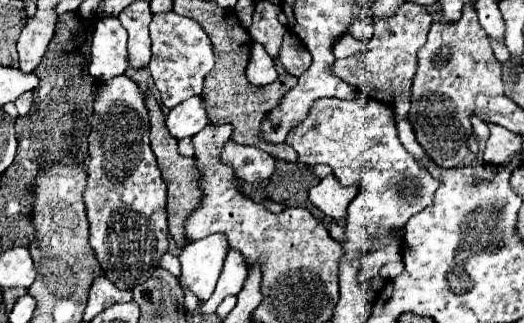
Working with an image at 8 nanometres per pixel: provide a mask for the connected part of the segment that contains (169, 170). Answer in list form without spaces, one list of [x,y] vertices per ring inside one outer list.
[[[151,91],[145,93],[143,97],[145,101],[145,107],[149,111],[149,123],[151,123],[151,149],[157,157],[157,165],[159,165],[159,171],[161,171],[161,177],[167,185],[167,215],[169,215],[169,233],[173,235],[173,239],[179,243],[179,245],[185,245],[187,239],[183,235],[183,223],[189,215],[189,211],[193,211],[193,207],[201,201],[199,197],[199,187],[197,187],[197,171],[195,171],[195,163],[193,159],[187,159],[183,157],[179,151],[177,151],[177,139],[173,139],[173,135],[169,135],[167,127],[165,127],[165,115],[161,111],[161,105],[157,103],[155,95]]]

